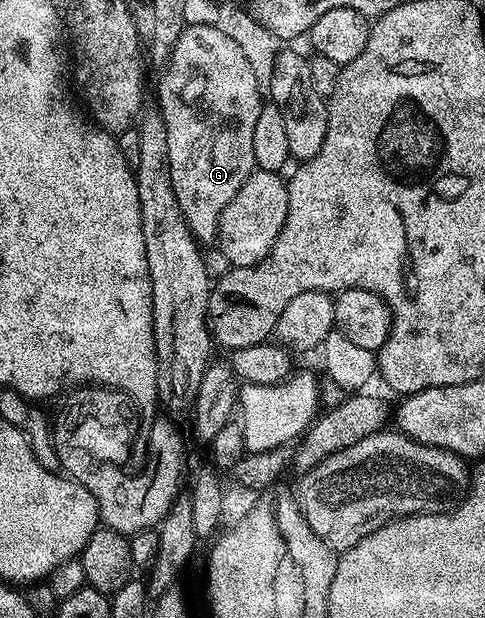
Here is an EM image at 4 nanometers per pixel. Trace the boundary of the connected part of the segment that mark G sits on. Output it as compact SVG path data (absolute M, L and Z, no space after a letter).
M193 24L185 27L173 46L172 55L166 61L168 69L160 80L158 103L166 122L166 143L170 146L170 182L193 236L204 246L217 239L222 210L226 210L234 194L242 190L246 178L257 171L254 125L258 123L262 107L262 84L256 79L248 57L238 42L232 41L220 26Z

